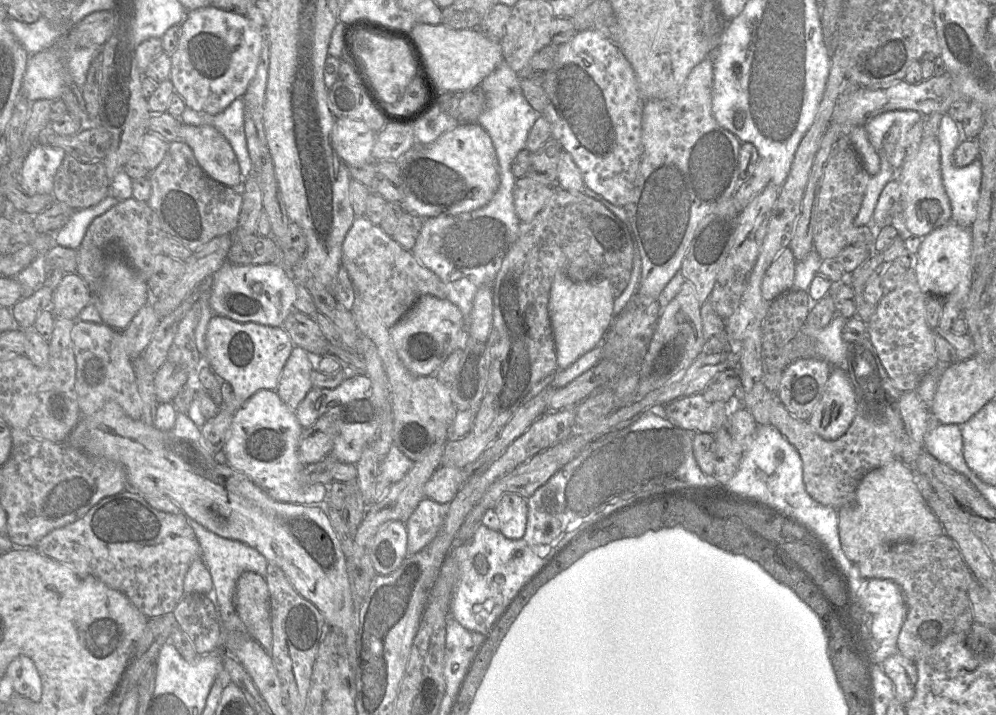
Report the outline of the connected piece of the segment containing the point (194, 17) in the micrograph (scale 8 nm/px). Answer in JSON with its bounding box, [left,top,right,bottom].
[170,6,265,115]

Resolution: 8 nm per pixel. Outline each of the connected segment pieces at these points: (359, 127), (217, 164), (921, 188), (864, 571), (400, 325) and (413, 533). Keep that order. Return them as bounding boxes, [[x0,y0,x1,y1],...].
[[333,118,377,166],[178,124,242,188],[896,136,952,238],[857,534,973,661],[389,294,468,376],[405,498,449,555]]

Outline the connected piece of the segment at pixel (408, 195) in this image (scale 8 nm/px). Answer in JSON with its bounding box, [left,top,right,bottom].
[396,123,499,219]

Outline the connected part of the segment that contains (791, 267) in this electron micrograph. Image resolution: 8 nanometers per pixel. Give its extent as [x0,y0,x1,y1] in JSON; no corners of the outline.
[762,247,795,302]

